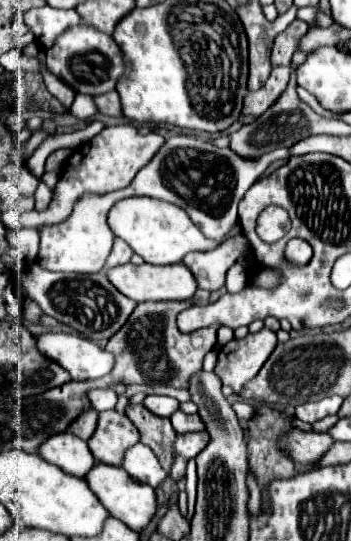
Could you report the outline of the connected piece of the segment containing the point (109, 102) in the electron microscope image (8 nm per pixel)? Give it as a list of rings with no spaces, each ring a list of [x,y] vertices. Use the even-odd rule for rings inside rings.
[[[115,90],[101,94],[101,96],[95,96],[95,104],[99,106],[99,112],[105,116],[117,116],[117,118],[123,116],[121,100],[119,100],[119,94]]]

